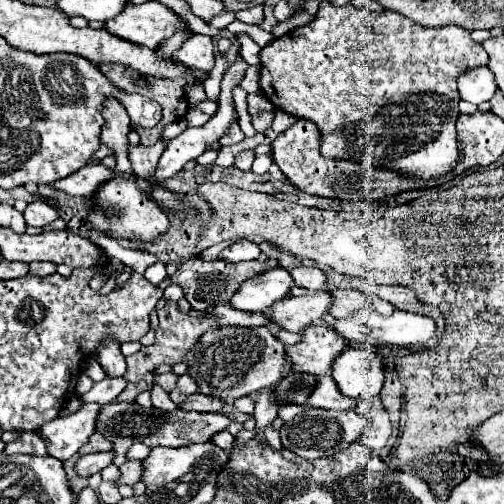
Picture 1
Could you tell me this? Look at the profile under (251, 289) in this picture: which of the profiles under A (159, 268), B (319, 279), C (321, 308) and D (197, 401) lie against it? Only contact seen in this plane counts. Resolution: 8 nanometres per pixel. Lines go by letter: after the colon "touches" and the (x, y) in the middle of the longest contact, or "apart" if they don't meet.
A: apart
B: touches (291, 277)
C: touches (276, 302)
D: apart

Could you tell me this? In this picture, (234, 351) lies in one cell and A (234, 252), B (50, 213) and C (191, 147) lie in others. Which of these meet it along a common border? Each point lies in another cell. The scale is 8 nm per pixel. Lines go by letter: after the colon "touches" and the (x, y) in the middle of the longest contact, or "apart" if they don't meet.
A: apart
B: apart
C: apart

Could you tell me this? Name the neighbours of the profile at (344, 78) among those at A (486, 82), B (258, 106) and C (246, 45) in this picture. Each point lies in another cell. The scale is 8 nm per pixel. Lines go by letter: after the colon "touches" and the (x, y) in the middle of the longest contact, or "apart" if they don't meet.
A: touches (462, 74)
B: touches (268, 99)
C: touches (258, 57)

